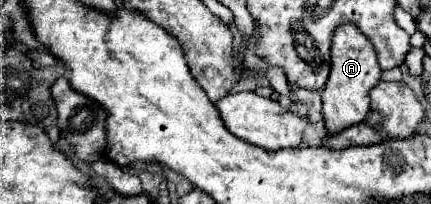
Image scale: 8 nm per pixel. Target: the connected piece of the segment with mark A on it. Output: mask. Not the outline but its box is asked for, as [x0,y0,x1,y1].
[323,22,381,134]

